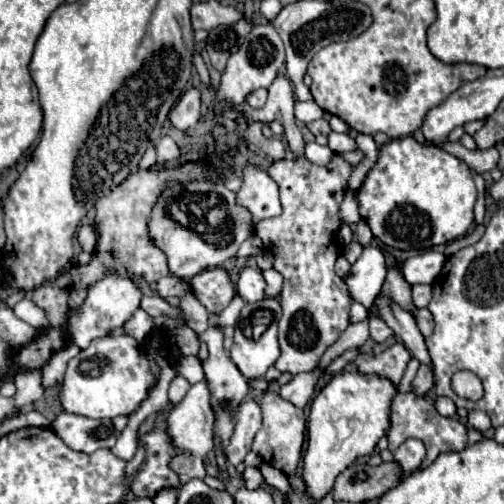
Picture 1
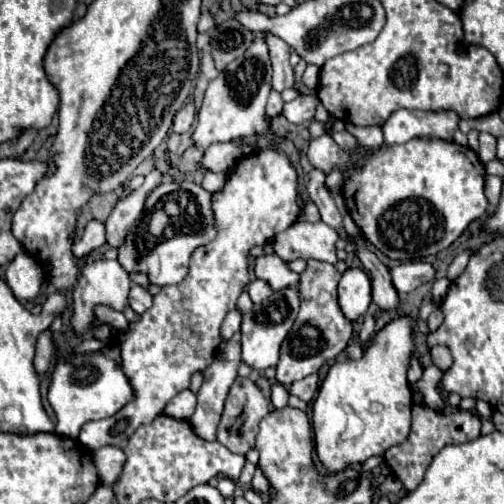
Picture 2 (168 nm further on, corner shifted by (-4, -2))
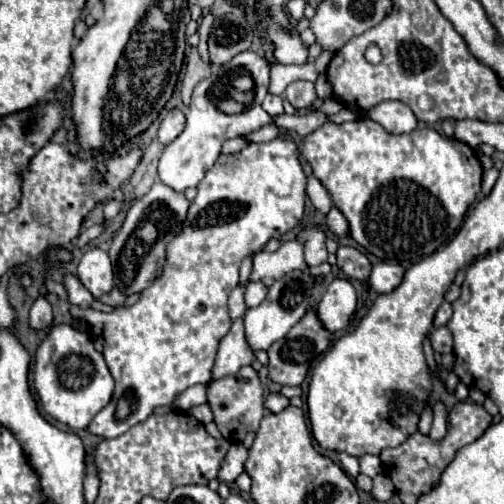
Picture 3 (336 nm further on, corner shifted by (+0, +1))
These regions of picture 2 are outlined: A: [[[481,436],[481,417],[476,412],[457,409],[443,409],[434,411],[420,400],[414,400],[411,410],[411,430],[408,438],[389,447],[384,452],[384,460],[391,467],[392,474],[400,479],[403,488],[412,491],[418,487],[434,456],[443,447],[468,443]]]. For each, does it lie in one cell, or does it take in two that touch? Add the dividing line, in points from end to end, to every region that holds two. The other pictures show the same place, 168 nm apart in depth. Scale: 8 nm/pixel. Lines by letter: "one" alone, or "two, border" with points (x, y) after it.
A: one

